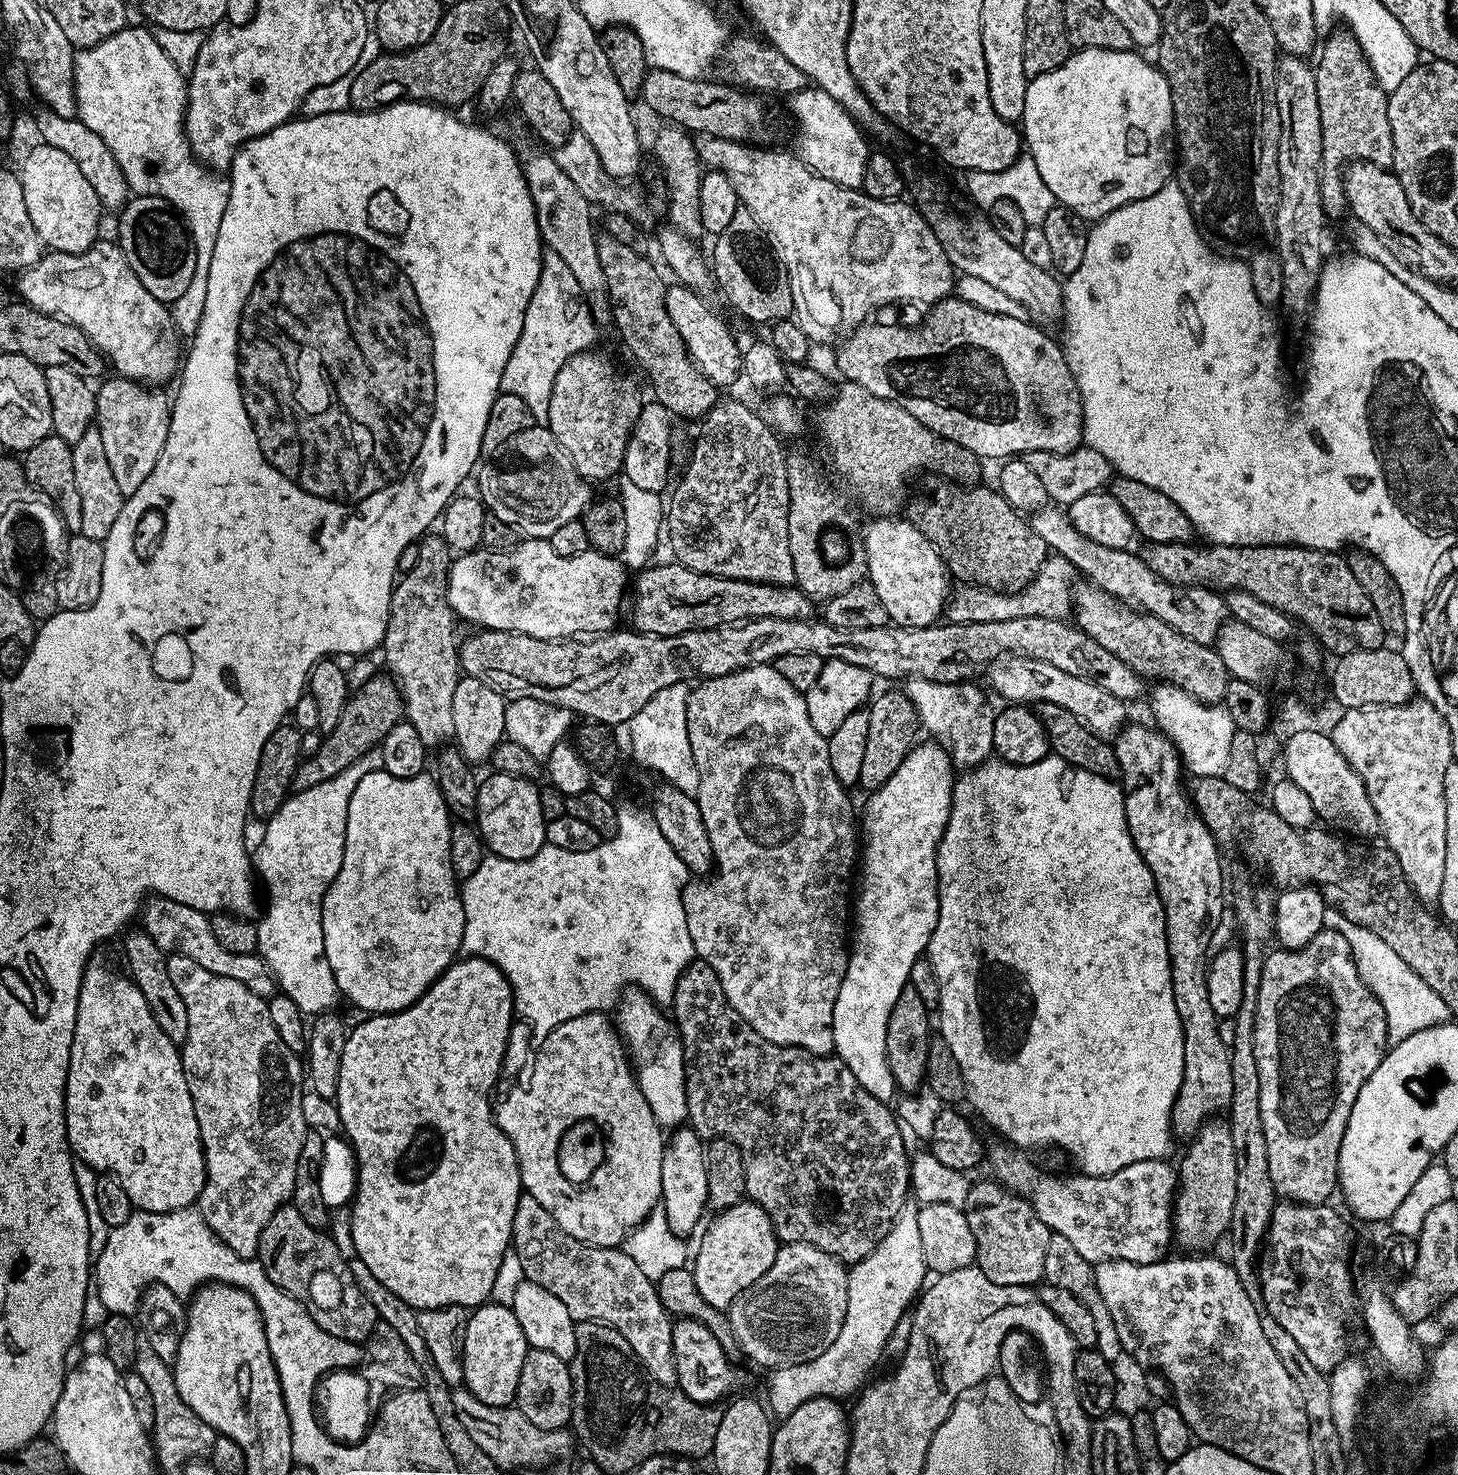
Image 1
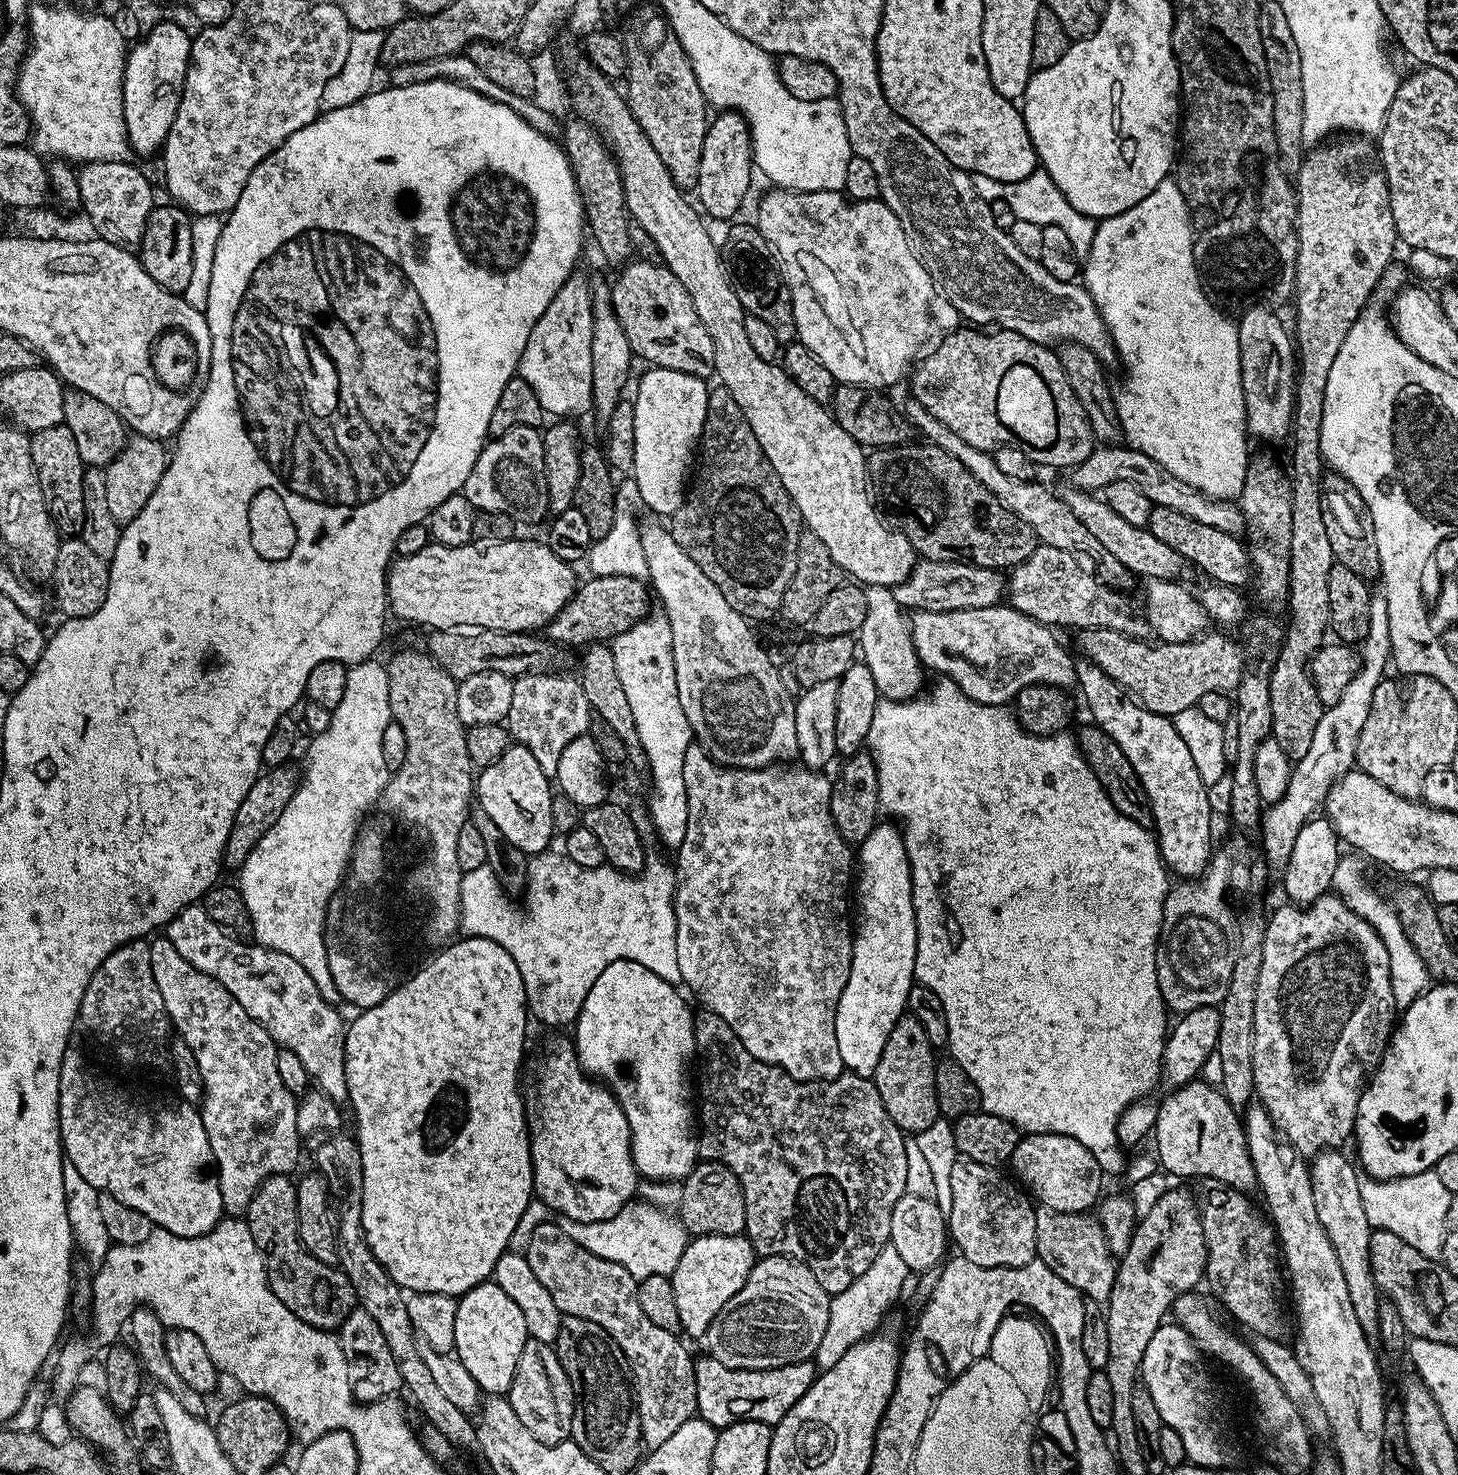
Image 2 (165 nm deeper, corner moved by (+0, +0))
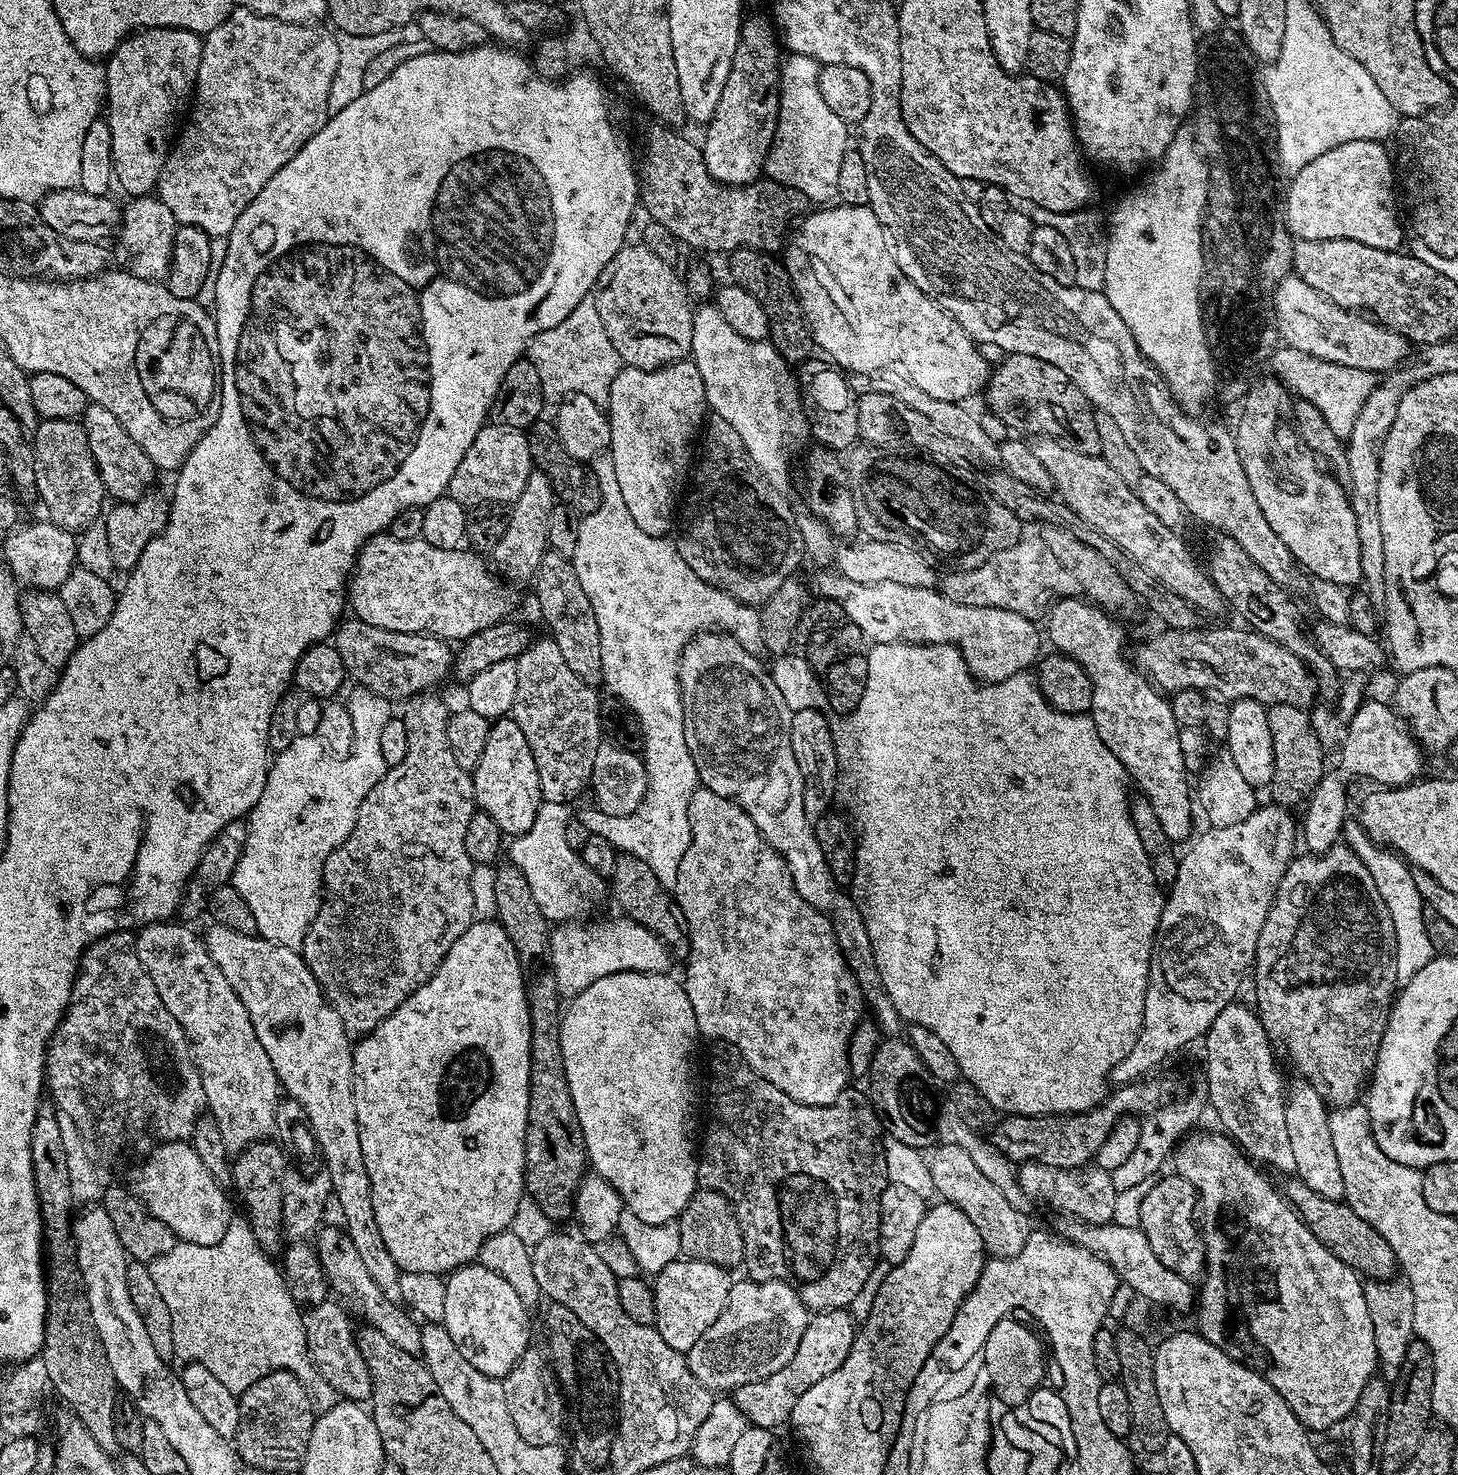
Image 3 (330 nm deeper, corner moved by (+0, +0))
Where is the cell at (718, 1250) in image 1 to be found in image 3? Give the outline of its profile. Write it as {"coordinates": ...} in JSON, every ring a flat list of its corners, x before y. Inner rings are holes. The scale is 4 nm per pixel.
{"coordinates":[[691,1258,674,1260,656,1273,652,1284,656,1311,654,1327,658,1334,662,1334,662,1342,666,1342,666,1346,686,1354,694,1342,698,1342,698,1338,702,1338,702,1334,714,1326,732,1289,733,1281,728,1280,728,1276,729,1269,714,1266,714,1262]]}

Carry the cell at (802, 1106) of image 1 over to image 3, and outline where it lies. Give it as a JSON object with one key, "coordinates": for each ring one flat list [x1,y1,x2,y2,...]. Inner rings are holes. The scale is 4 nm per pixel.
{"coordinates":[[717,1043,712,1052,712,1061,708,1064,708,1072,712,1075,712,1117,707,1117,706,1131,702,1136,702,1151,696,1165,696,1182,700,1188,709,1188,720,1192,734,1206,738,1222,742,1226,742,1242,744,1243,744,1263,742,1265,747,1279,781,1280,789,1284,798,1294,798,1298,813,1313,829,1312,832,1308,847,1309,851,1305,854,1294,862,1290,866,1278,874,1270,881,1259,880,1255,880,1199,884,1187,888,1184,886,1162,884,1161,884,1136,882,1125,876,1116,871,1099,855,1086,844,1089,832,1104,826,1106,806,1106,778,1090,762,1074,758,1074,742,1058,742,1054,732,1044]]}

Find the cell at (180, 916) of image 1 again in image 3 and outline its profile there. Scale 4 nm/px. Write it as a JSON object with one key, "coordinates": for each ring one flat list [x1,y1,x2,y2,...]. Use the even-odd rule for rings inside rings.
{"coordinates":[[213,923,211,927,208,933,203,933,204,945,208,947,210,958,218,966,218,970,222,970,226,982,230,982,230,986,238,994,242,1006,246,1006,248,1017,254,1026,254,1034,258,1034,258,1042,262,1042,262,1050,266,1050,270,1066,274,1066,274,1074,280,1081,281,1089,289,1097,300,1102,306,1110,308,1124,317,1138,318,1146,321,1147,323,1167,330,1174,334,1204,335,1207,336,1204,340,1207,340,1212,344,1215,342,1224,350,1242,354,1242,370,1278,378,1282,382,1294,386,1294,386,1298,399,1301,402,1270,390,1256,390,1250,386,1250,386,1242,382,1242,382,1230,378,1230,378,1218,374,1218,372,1183,370,1174,366,1174,362,1138,358,1134,358,1110,354,1110,353,1045,342,1018,338,1018,338,1014,328,1003,323,988,297,949,275,944,259,934,238,934,238,930,230,930,221,924]]}

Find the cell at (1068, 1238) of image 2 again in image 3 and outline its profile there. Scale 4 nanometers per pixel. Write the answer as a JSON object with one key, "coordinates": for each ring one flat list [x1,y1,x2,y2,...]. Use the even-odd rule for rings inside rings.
{"coordinates":[[1039,1160,1021,1163,1018,1168,1019,1182,1023,1189,1028,1190,1032,1187,1038,1199,1053,1204,1060,1212,1069,1212,1070,1215,1077,1216,1077,1221,1086,1224,1110,1224,1117,1219,1118,1193,1111,1176,1111,1172,1097,1166,1058,1169,1041,1164]]}

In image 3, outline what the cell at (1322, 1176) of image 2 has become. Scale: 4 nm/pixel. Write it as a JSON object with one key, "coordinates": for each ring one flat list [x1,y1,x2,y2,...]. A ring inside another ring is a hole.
{"coordinates":[[1303,1078,1288,1080,1284,1109,1286,1110,1286,1130,1290,1133,1290,1146,1294,1153,1295,1175,1314,1194,1322,1194,1322,1198,1343,1201,1344,1183,1342,1169,1338,1166,1338,1154,1334,1151,1334,1141,1330,1139,1329,1109,1326,1101,1320,1097,1318,1090,1310,1086,1310,1082]]}

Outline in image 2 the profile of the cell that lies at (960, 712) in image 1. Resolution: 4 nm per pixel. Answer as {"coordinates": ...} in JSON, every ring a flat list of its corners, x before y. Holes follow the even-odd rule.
{"coordinates":[[870,584,864,588,864,594,866,622,862,622,858,633,858,652,862,663,870,666,870,674,874,674,874,686,878,686,883,699,910,700,925,687,926,669,912,641,909,617,894,598,891,588]]}

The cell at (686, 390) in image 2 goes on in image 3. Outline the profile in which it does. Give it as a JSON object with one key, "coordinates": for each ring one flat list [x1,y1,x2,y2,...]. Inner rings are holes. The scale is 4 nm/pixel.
{"coordinates":[[691,359,680,360,676,364,667,364,664,368,654,370,624,366,610,386,606,401,612,439,610,462,614,466,614,475,618,478,618,487,622,489,626,510,630,510,630,518,634,518,634,522,638,522,638,526,646,534,667,537,671,528,673,531,674,521,678,516,678,505,689,483,690,469,694,464,692,443,695,440,697,443,701,435,707,408,708,399,702,374,698,374,698,366,693,364]]}

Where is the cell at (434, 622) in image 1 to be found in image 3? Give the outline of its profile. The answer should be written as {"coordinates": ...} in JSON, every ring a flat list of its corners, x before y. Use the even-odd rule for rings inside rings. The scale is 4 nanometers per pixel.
{"coordinates":[[417,694,405,703,408,705,404,708,402,719,406,726,406,738,410,738,406,758,402,758,402,762,391,765,370,790,370,794,366,794,362,806,358,810,358,818,354,822,354,830,350,830,346,842,342,842,342,846,332,852,330,858,326,858,320,909,304,939,302,955,306,966,314,974,316,981,320,983,325,998,338,1014,338,1018,342,1018,344,1028,349,1034,370,1033,387,1016,394,1014,394,1010,398,1010,398,1006,402,1006,402,1002,406,1002,406,998,410,994,414,994,414,990,418,990,418,986,425,984,436,973,438,966,446,958,450,946,454,946,454,942,458,942,458,938,462,938,462,934,474,922,476,916,474,894,470,894,470,874,474,865,470,854,466,854,466,842,464,841,466,825,478,810,476,791,472,785,469,769,460,767,448,741,450,711,448,712,447,706,438,697,432,695,436,694]]}

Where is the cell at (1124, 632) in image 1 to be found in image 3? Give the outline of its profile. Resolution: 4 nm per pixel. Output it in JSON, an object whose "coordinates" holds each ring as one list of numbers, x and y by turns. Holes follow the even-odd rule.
{"coordinates":[[1021,538,1014,546,998,550,994,558,986,558,986,562,978,566,952,570,947,574,945,580,943,577,939,581,938,591,950,598,950,602,1014,610,1014,614,1022,614,1034,621,1039,621,1058,601,1075,597,1080,592,1074,574,1054,558,1053,551,1041,538]]}

